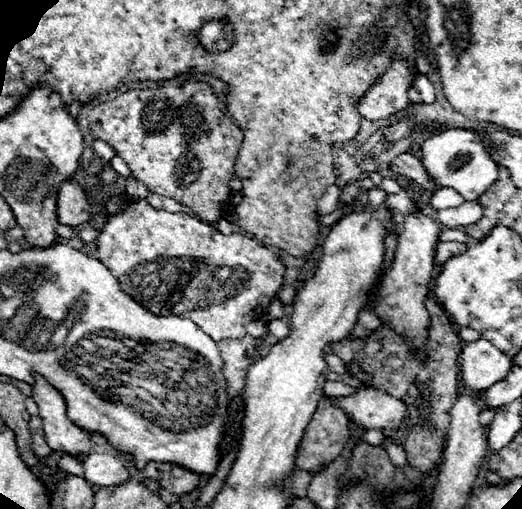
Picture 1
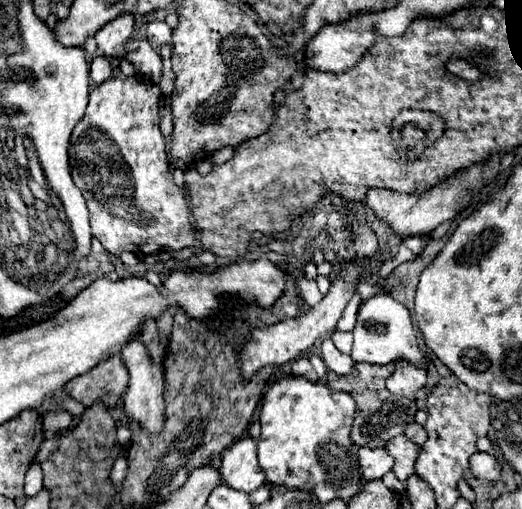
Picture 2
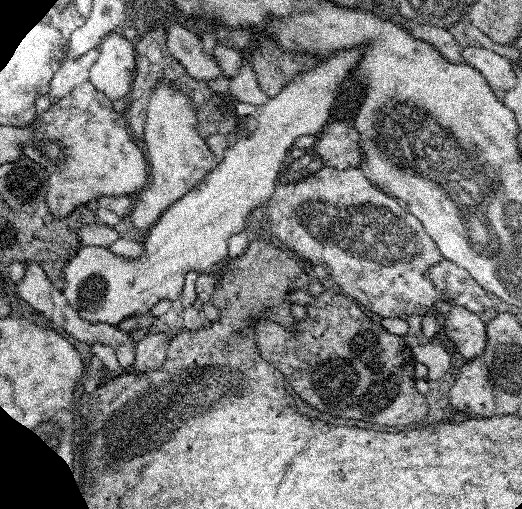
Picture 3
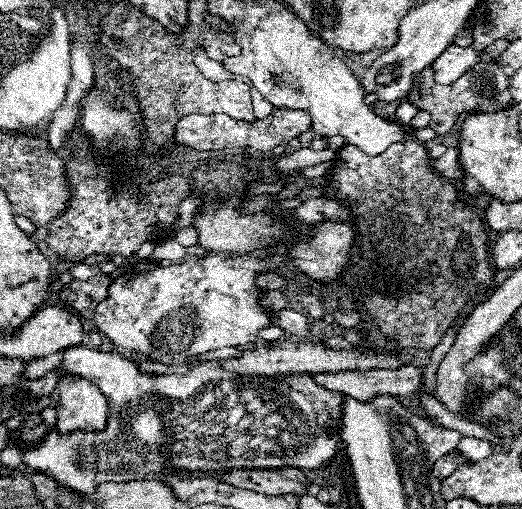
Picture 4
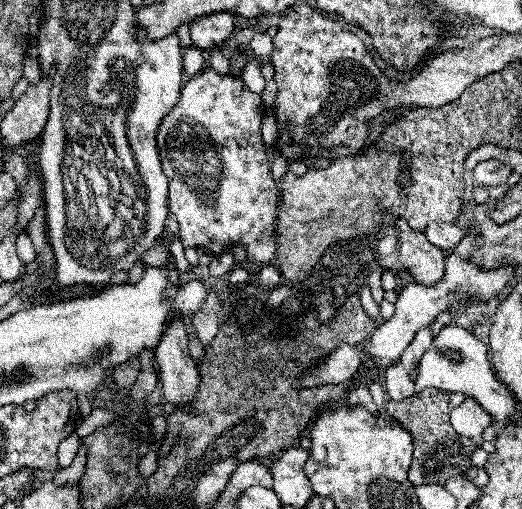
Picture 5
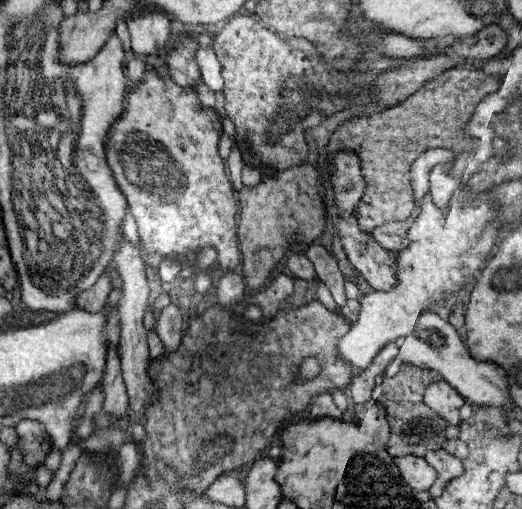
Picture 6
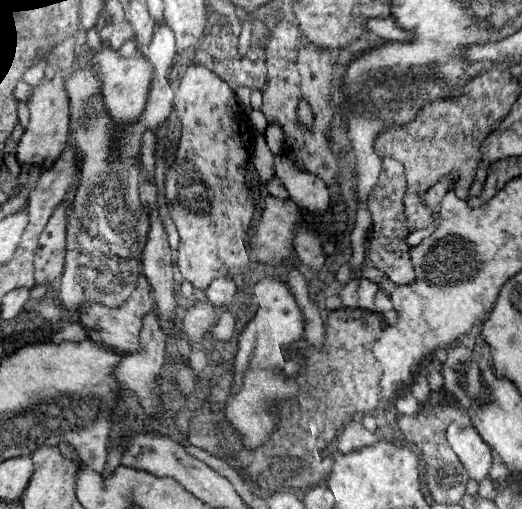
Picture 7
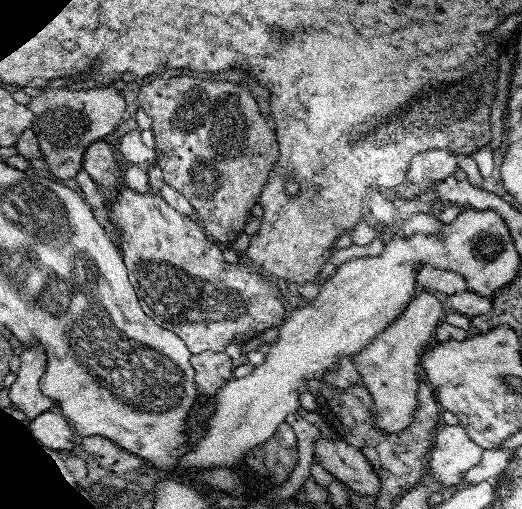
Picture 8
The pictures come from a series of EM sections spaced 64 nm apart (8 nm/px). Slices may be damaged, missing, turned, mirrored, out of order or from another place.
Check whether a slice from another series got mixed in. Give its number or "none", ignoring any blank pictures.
none

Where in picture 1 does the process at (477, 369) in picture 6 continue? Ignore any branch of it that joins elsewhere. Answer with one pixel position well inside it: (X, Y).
(459, 158)

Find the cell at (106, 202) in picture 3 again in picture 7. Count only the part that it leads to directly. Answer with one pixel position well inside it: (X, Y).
(355, 437)

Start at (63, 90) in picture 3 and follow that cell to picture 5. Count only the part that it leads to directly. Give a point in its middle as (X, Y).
(259, 503)

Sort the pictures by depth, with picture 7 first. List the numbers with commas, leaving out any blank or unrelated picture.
7, 4, 6, 5, 2, 1, 8, 3

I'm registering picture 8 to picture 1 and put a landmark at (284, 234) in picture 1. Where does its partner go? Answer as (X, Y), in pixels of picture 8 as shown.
(289, 264)

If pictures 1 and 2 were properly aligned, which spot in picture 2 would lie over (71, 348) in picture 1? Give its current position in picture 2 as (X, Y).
(0, 132)

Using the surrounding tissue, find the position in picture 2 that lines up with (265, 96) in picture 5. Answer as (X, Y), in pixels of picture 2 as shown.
(167, 86)

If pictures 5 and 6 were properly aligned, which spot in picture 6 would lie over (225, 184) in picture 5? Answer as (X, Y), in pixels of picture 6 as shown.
(192, 201)

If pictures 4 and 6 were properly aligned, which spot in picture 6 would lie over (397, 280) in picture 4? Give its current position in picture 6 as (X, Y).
(207, 372)

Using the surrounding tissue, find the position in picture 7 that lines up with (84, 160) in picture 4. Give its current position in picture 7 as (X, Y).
(366, 58)

